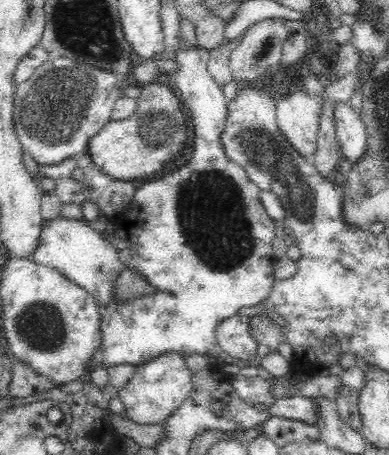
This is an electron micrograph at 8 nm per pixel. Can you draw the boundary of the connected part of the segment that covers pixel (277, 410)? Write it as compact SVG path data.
M298 395L282 396L270 407L272 416L294 419L314 425L316 423L316 404L309 397Z

